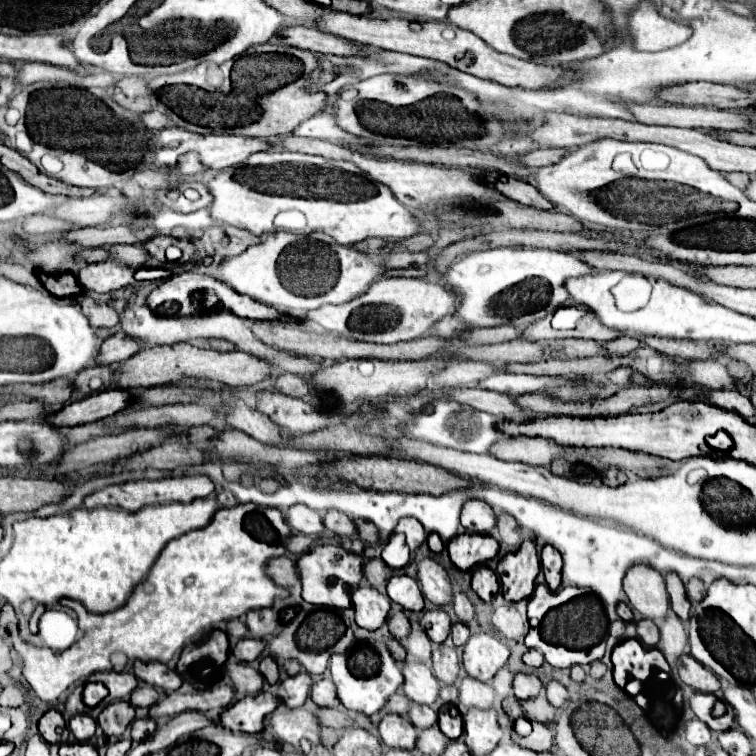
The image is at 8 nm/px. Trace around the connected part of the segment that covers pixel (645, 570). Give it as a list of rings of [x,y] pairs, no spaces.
[[[634,563],[624,577],[624,591],[634,609],[646,619],[664,619],[668,611],[668,591],[664,577],[654,567]]]

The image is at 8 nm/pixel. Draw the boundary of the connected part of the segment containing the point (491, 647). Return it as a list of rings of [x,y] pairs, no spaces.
[[[474,633],[464,645],[462,663],[470,677],[490,681],[496,675],[496,671],[508,661],[508,655],[508,647],[496,637],[488,633]]]

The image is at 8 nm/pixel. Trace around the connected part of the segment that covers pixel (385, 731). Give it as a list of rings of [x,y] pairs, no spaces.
[[[388,713],[382,717],[378,725],[378,733],[388,747],[414,749],[416,745],[416,729],[406,717],[396,715],[396,713]]]

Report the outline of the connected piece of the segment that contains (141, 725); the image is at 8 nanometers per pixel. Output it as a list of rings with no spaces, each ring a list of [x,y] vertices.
[[[148,717],[135,719],[131,724],[131,737],[134,743],[140,743],[154,733],[154,721]]]

